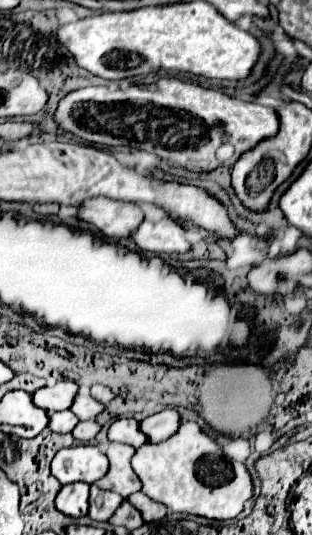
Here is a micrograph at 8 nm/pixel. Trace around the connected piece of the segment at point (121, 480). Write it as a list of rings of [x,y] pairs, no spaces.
[[[112,442],[108,452],[106,452],[108,460],[110,460],[110,470],[100,482],[96,482],[96,486],[102,488],[102,490],[118,492],[122,498],[128,498],[130,494],[140,492],[142,482],[138,480],[138,476],[134,474],[132,466],[130,466],[130,460],[132,460],[134,452],[136,450],[132,446]]]

